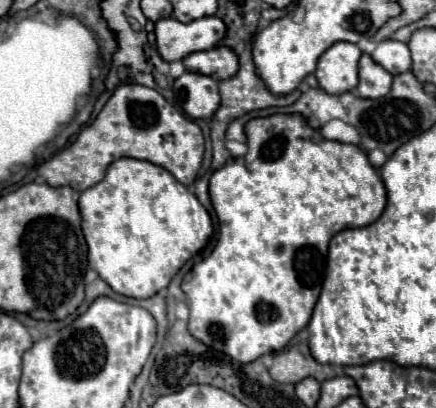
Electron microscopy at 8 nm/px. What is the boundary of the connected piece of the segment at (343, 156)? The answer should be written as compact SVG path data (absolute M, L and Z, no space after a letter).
M271 115L271 117L251 119L245 127L245 133L247 133L249 151L243 157L227 161L221 169L217 169L211 175L211 181L209 181L211 203L213 203L213 209L219 219L219 241L217 241L215 249L211 251L211 255L207 259L203 259L201 263L193 265L193 269L183 277L183 283L181 283L181 289L183 289L183 293L187 297L187 305L189 305L189 323L187 323L189 333L195 339L199 339L201 343L205 343L207 347L211 347L215 351L223 351L225 355L229 355L233 361L239 361L239 363L251 363L265 353L281 351L303 327L307 327L313 307L317 303L317 297L321 293L325 265L327 265L329 239L343 229L371 225L383 213L385 203L387 203L385 185L383 185L381 177L377 175L377 171L373 169L373 165L369 163L367 153L357 145L323 139L319 135L319 131L309 127L309 123L301 115Z

